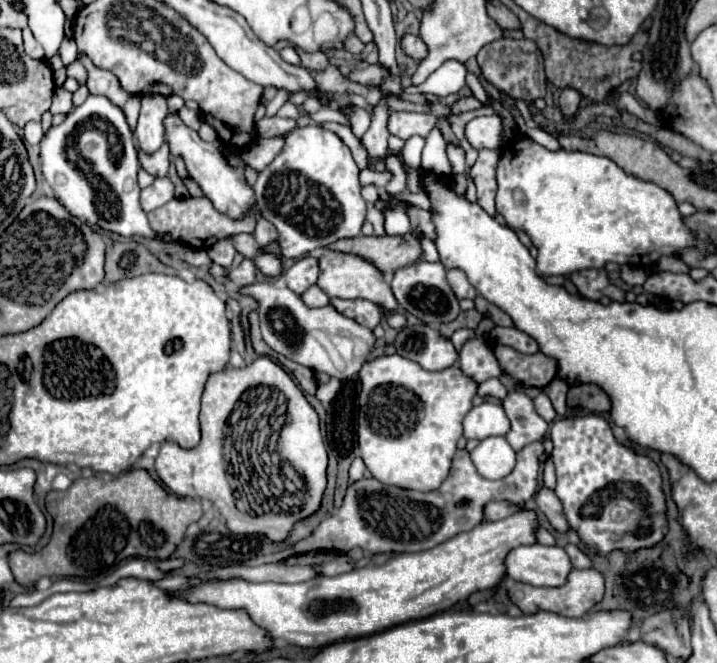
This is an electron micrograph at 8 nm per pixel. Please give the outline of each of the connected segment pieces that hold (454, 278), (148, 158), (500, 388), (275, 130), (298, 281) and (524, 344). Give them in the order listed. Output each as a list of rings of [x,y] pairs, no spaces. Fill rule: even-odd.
[[[449,270],[447,272],[447,280],[449,280],[449,284],[451,284],[451,288],[453,288],[453,292],[455,292],[455,296],[459,300],[463,300],[463,298],[471,298],[473,300],[477,296],[477,290],[469,284],[467,276],[461,270]]]
[[[163,144],[155,154],[145,154],[145,152],[139,152],[139,162],[141,166],[155,178],[159,176],[167,176],[167,170],[169,170],[169,146]]]
[[[493,378],[493,380],[487,380],[485,384],[481,384],[479,388],[477,388],[477,394],[479,396],[495,396],[495,398],[499,398],[499,400],[503,400],[505,398],[505,394],[507,394],[507,388],[503,386],[503,384],[499,384],[499,380],[497,378]]]
[[[279,116],[264,117],[256,125],[257,133],[262,138],[272,138],[286,134],[296,127],[296,121]]]
[[[305,256],[305,258],[297,260],[289,270],[283,272],[283,280],[285,280],[287,288],[291,288],[293,292],[301,294],[301,292],[305,292],[309,286],[315,284],[317,274],[319,274],[317,258]]]
[[[497,328],[495,336],[501,344],[507,344],[507,346],[511,346],[511,348],[523,352],[523,354],[539,352],[539,344],[529,334],[521,332],[517,328]]]

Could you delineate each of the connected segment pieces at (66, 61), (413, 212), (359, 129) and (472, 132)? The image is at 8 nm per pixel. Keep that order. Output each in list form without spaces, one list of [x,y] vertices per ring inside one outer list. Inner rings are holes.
[[[65,38],[63,44],[61,44],[61,50],[59,50],[59,56],[63,60],[63,66],[69,66],[71,62],[75,62],[77,60],[77,46],[75,46],[75,42]]]
[[[410,205],[408,216],[414,233],[429,238],[431,241],[435,240],[437,234],[435,234],[435,226],[429,211]]]
[[[353,104],[345,107],[344,115],[349,120],[349,126],[351,126],[353,134],[361,138],[370,126],[370,115],[362,108],[354,106]]]
[[[497,114],[479,116],[467,124],[465,138],[475,150],[481,150],[481,148],[501,150],[501,132],[503,132],[503,124]]]

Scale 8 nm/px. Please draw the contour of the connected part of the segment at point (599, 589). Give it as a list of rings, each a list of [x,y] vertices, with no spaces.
[[[573,568],[569,572],[569,578],[565,582],[565,586],[535,588],[535,586],[527,586],[527,584],[521,584],[521,582],[513,582],[513,586],[509,586],[507,592],[509,592],[511,602],[517,604],[523,614],[533,614],[537,610],[547,610],[547,612],[555,612],[555,614],[561,614],[561,616],[569,616],[569,618],[581,618],[603,598],[603,590],[605,590],[603,576],[595,568],[585,568],[585,570]]]

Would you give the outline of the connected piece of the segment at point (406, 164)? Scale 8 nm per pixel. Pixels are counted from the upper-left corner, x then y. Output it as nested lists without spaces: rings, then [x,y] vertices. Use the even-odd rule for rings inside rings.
[[[413,136],[405,142],[405,146],[401,148],[401,156],[403,156],[403,170],[407,172],[407,168],[419,168],[421,166],[421,152],[425,146],[425,138],[421,136]]]

